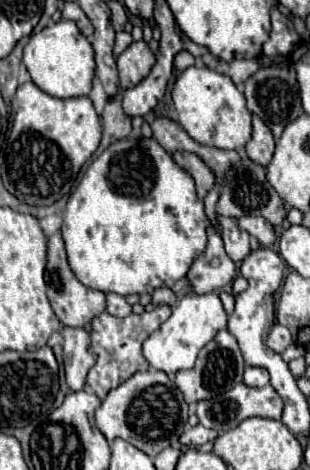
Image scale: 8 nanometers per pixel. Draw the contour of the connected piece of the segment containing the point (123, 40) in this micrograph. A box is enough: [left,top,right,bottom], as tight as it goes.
[114,32,132,54]

